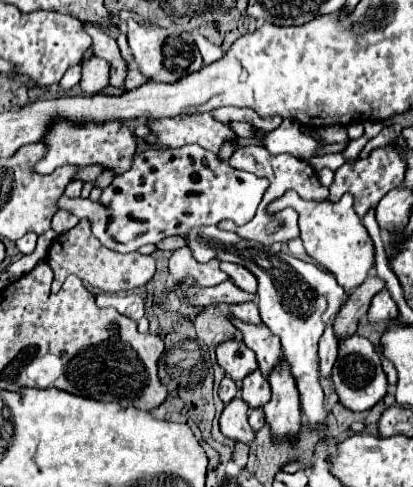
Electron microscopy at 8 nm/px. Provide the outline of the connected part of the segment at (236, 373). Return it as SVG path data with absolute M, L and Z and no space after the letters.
M236 339L220 343L216 349L216 357L218 357L218 365L234 381L242 381L246 375L258 369L256 355L242 341L236 341Z

